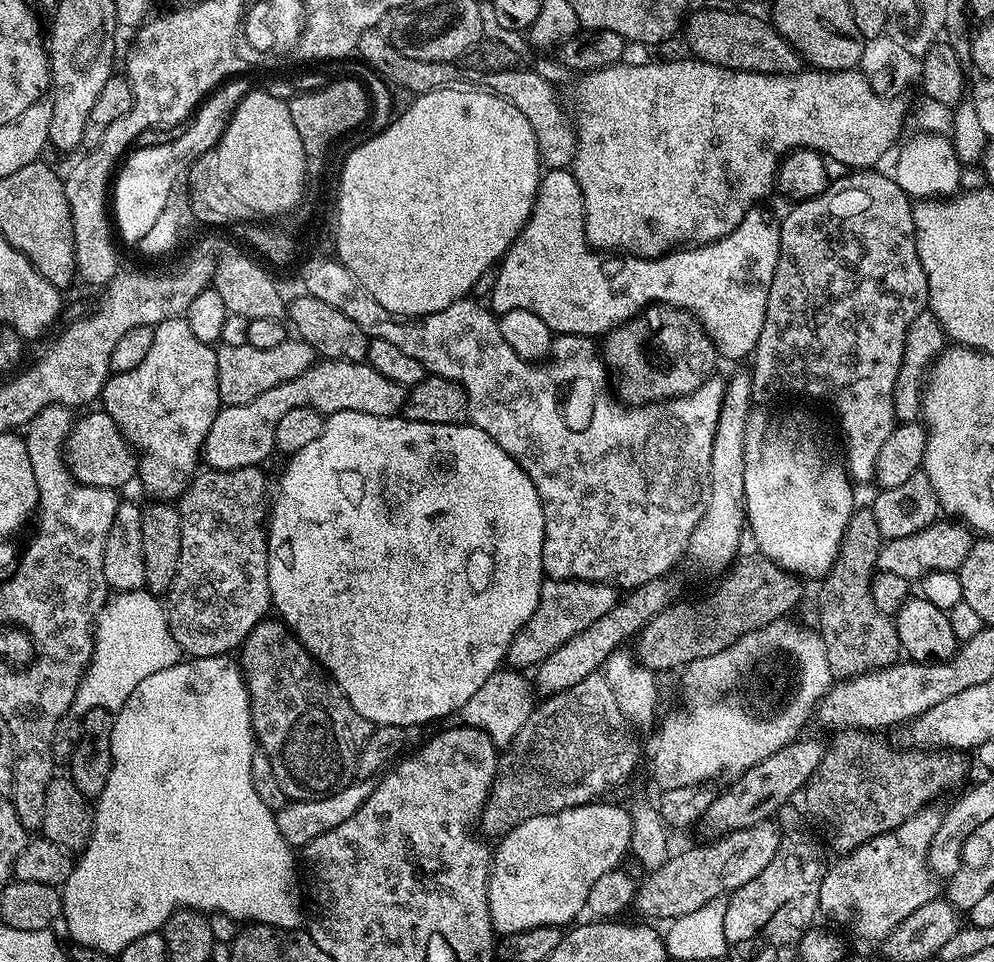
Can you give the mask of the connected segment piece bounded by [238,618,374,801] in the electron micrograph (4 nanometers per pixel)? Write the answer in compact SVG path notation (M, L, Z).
M265 618L256 624L239 649L238 663L250 694L259 751L270 758L274 778L289 801L326 798L357 779L356 763L374 726L350 706L346 694L283 622Z

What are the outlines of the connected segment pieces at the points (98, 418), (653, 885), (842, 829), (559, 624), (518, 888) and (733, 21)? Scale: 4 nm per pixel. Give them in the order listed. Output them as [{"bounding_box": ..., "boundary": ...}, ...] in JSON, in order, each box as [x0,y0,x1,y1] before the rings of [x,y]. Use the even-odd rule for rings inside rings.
[{"bounding_box":[64,410,138,489],"boundary":[[[103,410],[85,411],[84,417],[75,421],[68,441],[64,443],[64,460],[72,477],[86,486],[123,489],[123,484],[135,481],[138,476],[138,453],[124,432]]]},{"bounding_box":[634,820,781,922],"boundary":[[[764,820],[760,824],[755,824],[749,828],[743,828],[737,832],[724,834],[721,840],[716,840],[713,844],[700,844],[697,848],[688,848],[685,852],[669,855],[668,860],[661,868],[651,871],[645,880],[639,881],[634,901],[635,911],[640,911],[649,921],[664,920],[671,922],[677,920],[682,914],[690,914],[693,910],[699,910],[706,906],[706,902],[714,902],[714,898],[719,896],[727,897],[729,894],[737,892],[746,882],[757,878],[762,870],[766,869],[770,861],[778,853],[781,841],[781,829],[775,828],[772,820]]]},{"bounding_box":[802,730,968,854],"boundary":[[[840,730],[835,733],[836,736],[824,749],[824,757],[818,766],[818,770],[808,779],[807,784],[802,789],[802,797],[808,803],[808,808],[812,811],[814,819],[820,823],[820,828],[824,831],[823,839],[826,841],[827,847],[833,848],[836,854],[847,854],[852,852],[858,846],[862,846],[866,842],[870,842],[874,838],[878,838],[882,834],[886,834],[890,830],[894,830],[898,826],[902,826],[902,822],[906,822],[906,818],[910,818],[914,814],[918,814],[918,810],[929,807],[943,792],[948,792],[951,788],[959,789],[964,779],[968,776],[968,760],[963,751],[960,750],[911,750],[912,752],[895,752],[890,745],[884,740],[879,740],[879,735],[873,734],[868,730]]]},{"bounding_box":[507,579,617,670],"boundary":[[[545,579],[540,586],[540,601],[534,614],[508,645],[507,663],[516,670],[538,666],[547,656],[554,654],[562,642],[570,642],[574,634],[582,634],[582,630],[586,630],[586,626],[591,626],[593,622],[598,622],[602,614],[610,614],[617,599],[617,589],[602,580]]]},{"bounding_box":[488,802,632,937],"boundary":[[[593,802],[538,818],[526,818],[526,822],[499,837],[497,844],[500,845],[495,845],[492,870],[488,874],[488,905],[492,927],[497,933],[510,937],[538,926],[571,925],[580,916],[582,906],[586,906],[586,897],[594,882],[625,863],[624,855],[627,857],[632,847],[632,813],[627,807],[604,803],[608,802]]]},{"bounding_box":[682,8,802,76],"boundary":[[[704,8],[701,12],[693,11],[687,17],[682,28],[682,36],[688,39],[692,47],[691,55],[697,60],[705,60],[714,66],[733,68],[743,72],[761,72],[762,74],[774,74],[783,76],[789,72],[798,72],[802,68],[800,53],[792,49],[786,38],[778,34],[778,30],[767,19],[755,16],[752,12],[735,12],[732,8]]]}]

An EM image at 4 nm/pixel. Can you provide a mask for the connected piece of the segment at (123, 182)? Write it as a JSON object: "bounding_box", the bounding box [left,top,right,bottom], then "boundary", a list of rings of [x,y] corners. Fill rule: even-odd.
{"bounding_box":[112,146,172,246],"boundary":[[[154,146],[135,147],[123,160],[121,166],[113,179],[112,187],[112,218],[119,236],[125,245],[132,246],[136,238],[144,236],[152,222],[156,220],[164,198],[166,190],[172,178],[172,152],[168,148]]]}

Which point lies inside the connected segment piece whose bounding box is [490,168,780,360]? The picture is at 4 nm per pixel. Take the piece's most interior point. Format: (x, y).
(551, 269)

